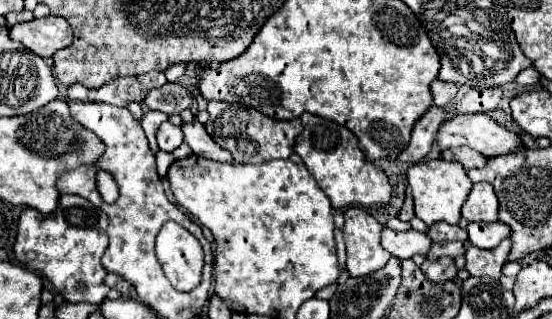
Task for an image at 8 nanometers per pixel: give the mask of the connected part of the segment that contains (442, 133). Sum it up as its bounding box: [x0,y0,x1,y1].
[436,113,522,157]

